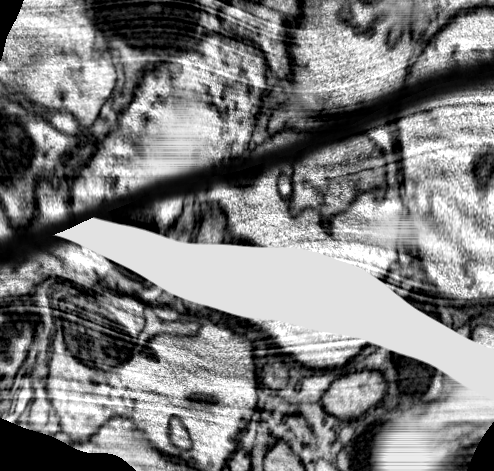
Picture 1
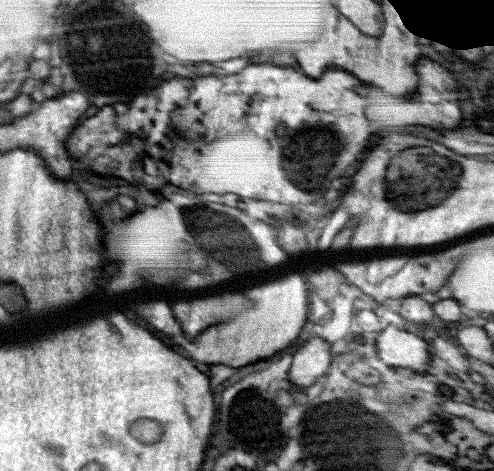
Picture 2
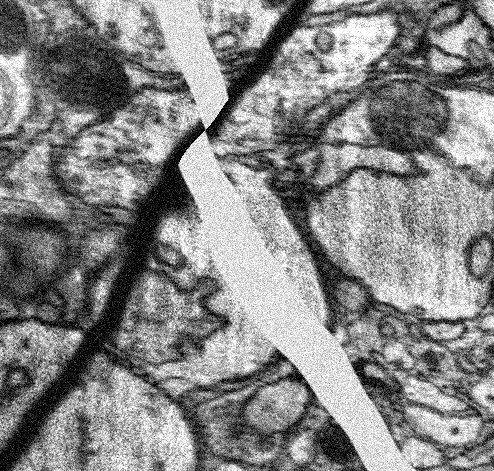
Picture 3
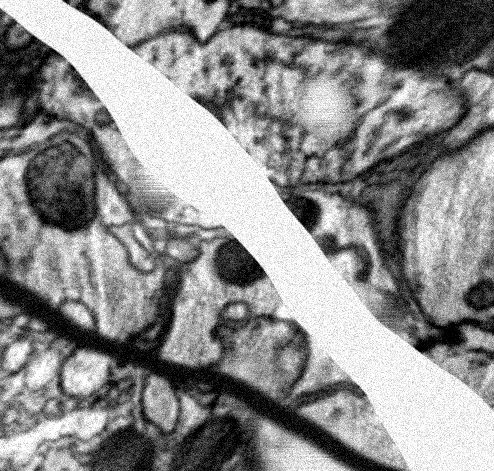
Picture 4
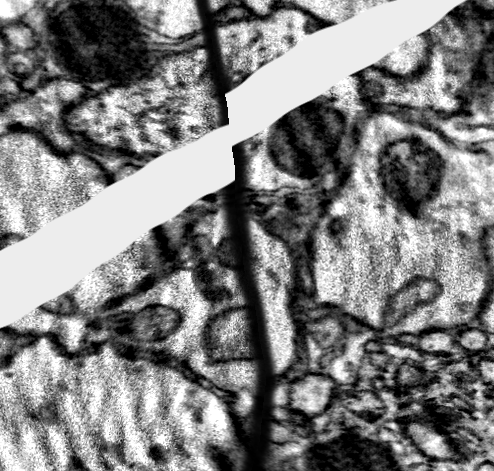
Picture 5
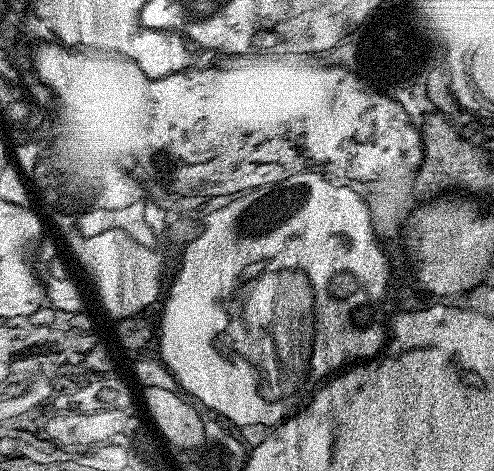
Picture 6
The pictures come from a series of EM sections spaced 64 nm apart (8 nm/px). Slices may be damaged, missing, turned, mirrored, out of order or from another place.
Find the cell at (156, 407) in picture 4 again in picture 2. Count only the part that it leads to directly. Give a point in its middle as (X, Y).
(306, 366)

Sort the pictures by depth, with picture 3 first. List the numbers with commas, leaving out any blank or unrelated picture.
3, 6, 1, 4, 2, 5

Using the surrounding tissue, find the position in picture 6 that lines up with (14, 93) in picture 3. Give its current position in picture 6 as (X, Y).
(461, 64)

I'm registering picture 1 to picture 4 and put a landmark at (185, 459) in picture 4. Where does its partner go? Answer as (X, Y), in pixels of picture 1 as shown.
(407, 382)

